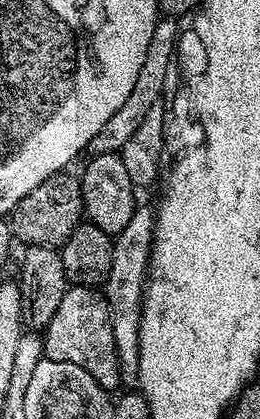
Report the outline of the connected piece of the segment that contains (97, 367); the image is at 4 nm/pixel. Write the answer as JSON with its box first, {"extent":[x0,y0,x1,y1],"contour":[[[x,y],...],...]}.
{"extent":[43,286,120,390],"contour":[[[71,286],[55,310],[55,318],[43,330],[44,359],[55,362],[71,362],[71,366],[83,366],[99,387],[106,390],[120,389],[120,366],[116,356],[115,337],[111,330],[108,302],[97,288]]]}

